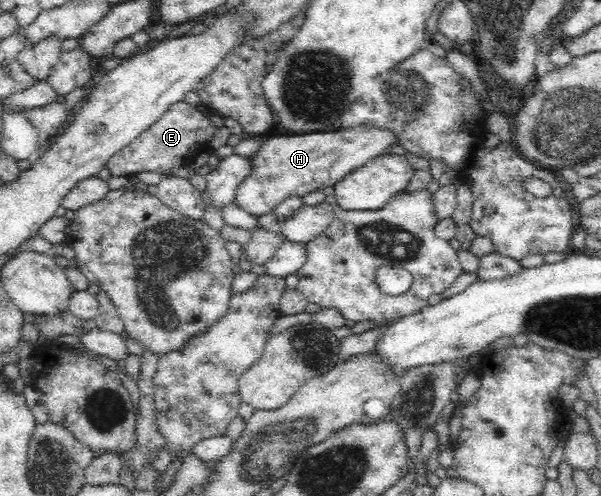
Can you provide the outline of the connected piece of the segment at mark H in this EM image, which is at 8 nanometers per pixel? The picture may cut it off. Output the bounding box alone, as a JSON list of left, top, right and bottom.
[233,126,399,217]

